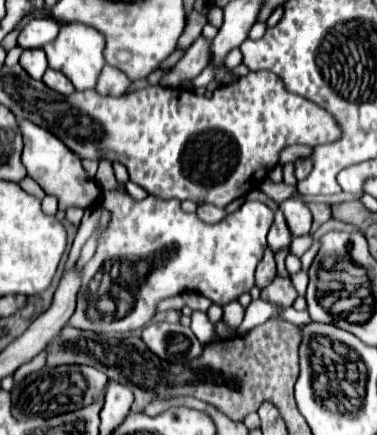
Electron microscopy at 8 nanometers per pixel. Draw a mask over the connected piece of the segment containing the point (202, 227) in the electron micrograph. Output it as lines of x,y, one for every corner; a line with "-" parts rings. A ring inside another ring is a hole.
104,191
100,205
112,213
112,221
110,221
106,233
100,237
100,245
98,245
96,255
86,263
86,267
82,271
82,287
78,291
76,311
68,323
76,329
86,329
86,331
96,331
96,333
142,329
152,321
152,317
156,315
156,305
162,299
168,299
168,297
172,297
176,293
184,293
184,291
198,291
220,307
224,307
230,301
236,301
242,293
248,293
254,287
254,271
266,251
266,235
268,235
268,229
274,221
274,213
264,203
258,203
258,201
246,201
236,213
224,217
216,225
206,225
194,213
184,213
180,209
180,201
176,201
176,199
162,201
162,199
148,195
144,201
134,201
128,193
-
144,259
148,259
152,263
152,267
146,273
144,283
140,283
138,293
134,295
134,307
122,319
106,321
106,319
90,317
90,313
88,313
88,283
98,273
98,269
106,261
132,261
132,263
136,263
136,261
144,261

